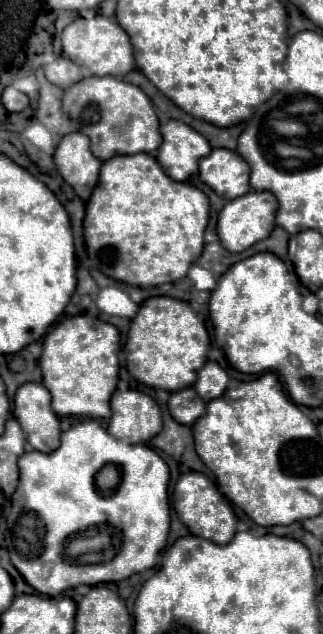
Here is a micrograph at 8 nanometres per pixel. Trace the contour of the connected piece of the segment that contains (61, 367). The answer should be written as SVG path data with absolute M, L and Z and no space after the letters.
M87 314L65 316L45 336L39 368L43 386L51 392L51 408L57 416L111 416L111 394L119 380L119 330Z

